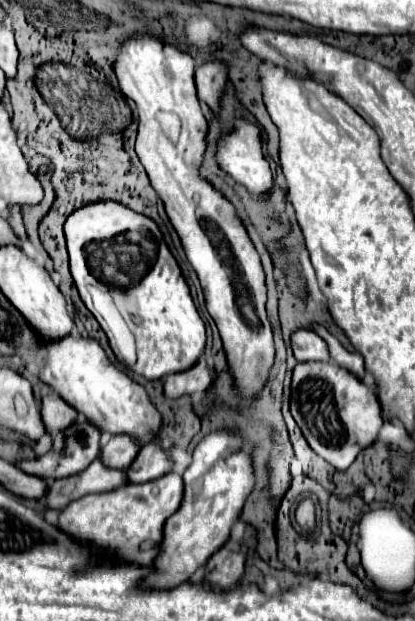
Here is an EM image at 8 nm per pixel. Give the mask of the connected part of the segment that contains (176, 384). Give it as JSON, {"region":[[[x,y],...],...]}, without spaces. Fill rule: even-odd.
{"region":[[[200,357],[200,363],[196,363],[196,367],[176,373],[176,375],[168,375],[164,379],[164,395],[168,399],[180,399],[184,395],[192,395],[192,393],[202,393],[210,387],[210,369],[204,357]]]}

